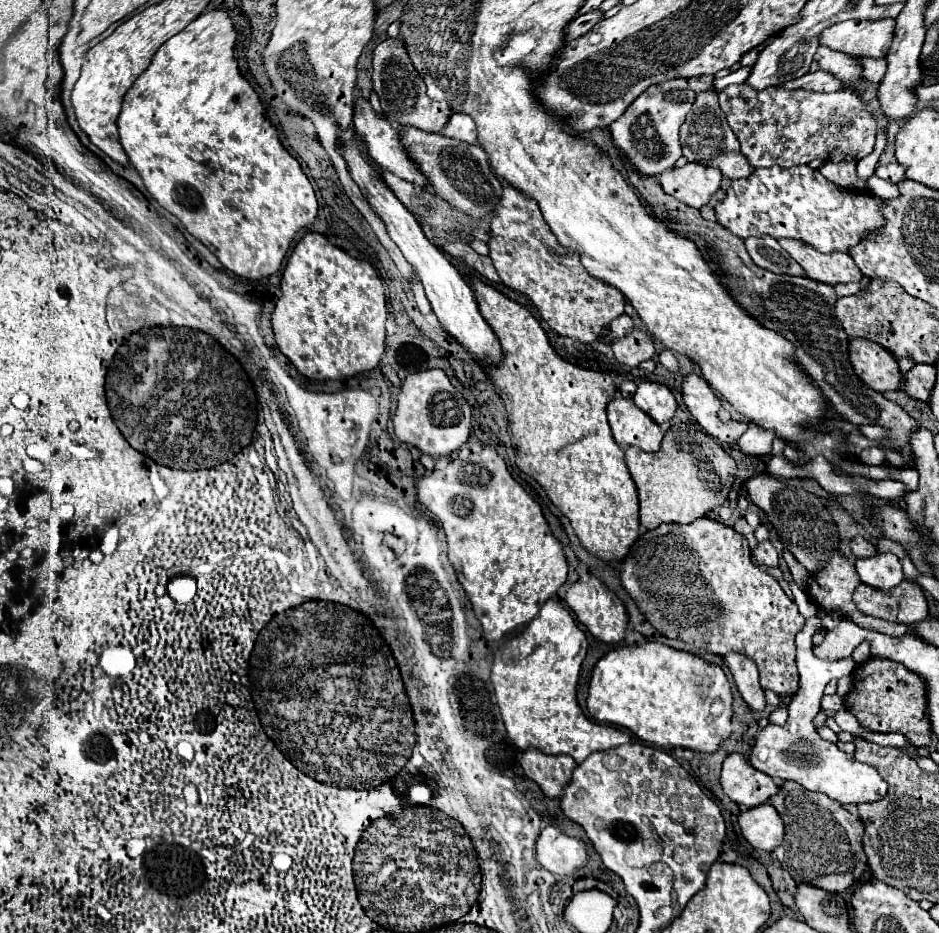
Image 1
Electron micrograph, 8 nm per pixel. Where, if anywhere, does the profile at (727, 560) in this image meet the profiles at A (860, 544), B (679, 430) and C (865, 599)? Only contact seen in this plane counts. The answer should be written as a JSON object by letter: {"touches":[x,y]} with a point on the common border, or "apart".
{"A":"apart","B":{"touches":[677,522]},"C":"apart"}

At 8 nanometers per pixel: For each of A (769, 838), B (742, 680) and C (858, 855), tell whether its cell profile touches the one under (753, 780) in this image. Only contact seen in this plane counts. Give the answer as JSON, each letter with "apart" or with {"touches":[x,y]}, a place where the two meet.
{"A":{"touches":[754,806]},"B":"apart","C":{"touches":[773,795]}}

